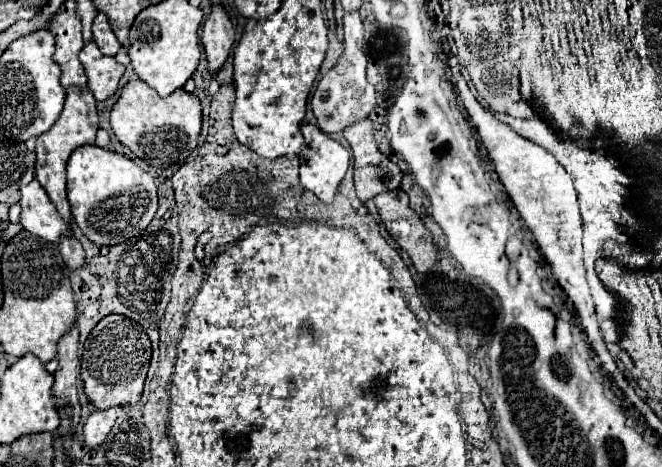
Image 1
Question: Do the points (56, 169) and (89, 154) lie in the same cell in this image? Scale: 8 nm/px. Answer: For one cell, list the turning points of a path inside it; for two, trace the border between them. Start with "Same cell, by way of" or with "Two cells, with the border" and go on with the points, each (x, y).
Two cells, with the border (74, 221), (70, 202), (67, 198), (66, 167), (70, 155), (78, 147), (95, 144)

